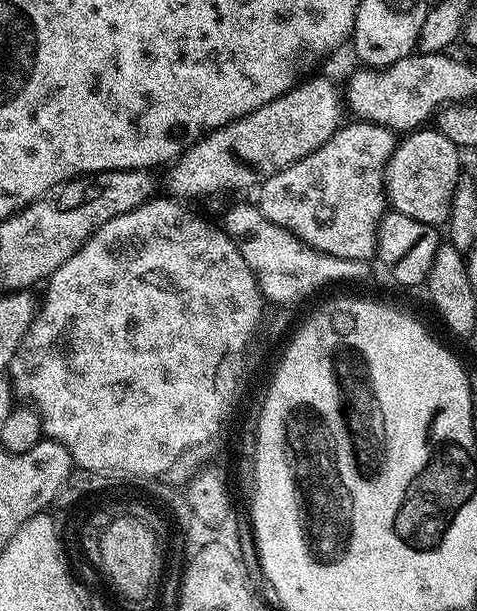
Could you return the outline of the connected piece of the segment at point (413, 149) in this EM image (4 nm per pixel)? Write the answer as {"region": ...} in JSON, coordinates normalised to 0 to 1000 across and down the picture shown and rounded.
{"region":[[[872,211],[834,229],[820,262],[811,267],[811,331],[822,340],[866,362],[906,368],[935,367],[950,329],[950,309],[966,285],[964,242],[941,224],[910,211]]]}

